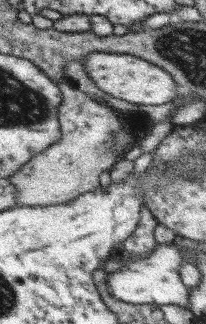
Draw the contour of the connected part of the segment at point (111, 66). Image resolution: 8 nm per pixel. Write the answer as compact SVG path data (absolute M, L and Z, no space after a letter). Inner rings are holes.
M92 52L81 60L85 72L103 92L133 104L160 105L171 102L182 93L172 76L160 66L128 54Z

